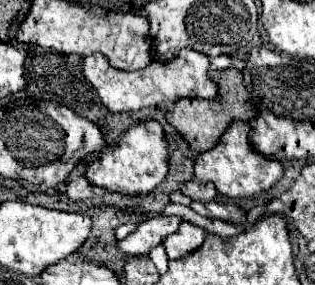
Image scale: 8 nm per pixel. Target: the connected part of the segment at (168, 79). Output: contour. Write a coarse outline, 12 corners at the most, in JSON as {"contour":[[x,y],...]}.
{"contour":[[181,49],[139,71],[101,53],[81,61],[113,113],[183,97],[211,99],[209,59]]}

